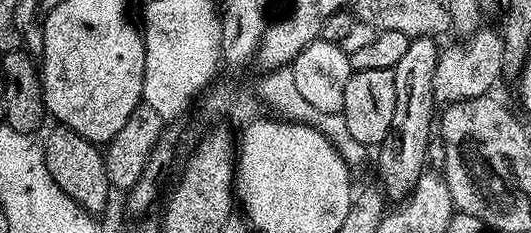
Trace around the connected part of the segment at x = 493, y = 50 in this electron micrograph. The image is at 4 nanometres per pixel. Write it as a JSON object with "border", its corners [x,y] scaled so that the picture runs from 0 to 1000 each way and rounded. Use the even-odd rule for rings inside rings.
{"border":[[[906,116],[879,146],[861,193],[844,193],[827,215],[823,296],[815,330],[815,408],[831,455],[851,451],[857,433],[876,433],[908,416],[928,395],[942,309],[951,309],[949,163],[917,116]]]}

